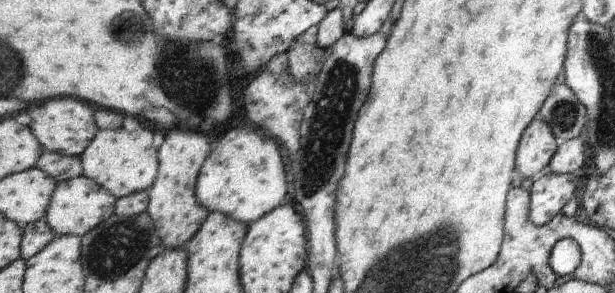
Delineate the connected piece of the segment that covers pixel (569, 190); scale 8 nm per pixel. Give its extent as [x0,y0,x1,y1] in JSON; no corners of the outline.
[530,174,578,226]

